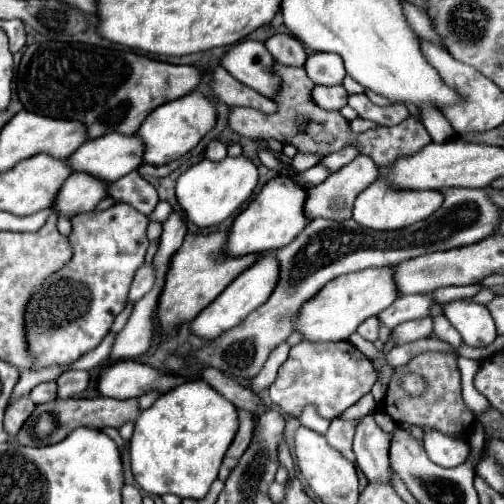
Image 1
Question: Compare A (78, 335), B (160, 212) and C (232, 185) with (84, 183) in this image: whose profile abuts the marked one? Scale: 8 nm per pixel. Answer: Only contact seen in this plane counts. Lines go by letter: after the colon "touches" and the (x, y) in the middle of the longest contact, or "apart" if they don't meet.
A: touches (80, 213)
B: apart
C: apart

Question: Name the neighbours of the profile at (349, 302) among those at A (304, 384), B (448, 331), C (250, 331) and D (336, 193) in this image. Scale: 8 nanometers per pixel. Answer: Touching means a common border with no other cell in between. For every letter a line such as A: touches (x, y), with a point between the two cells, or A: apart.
A: touches (325, 341)
B: apart
C: touches (333, 279)
D: apart

